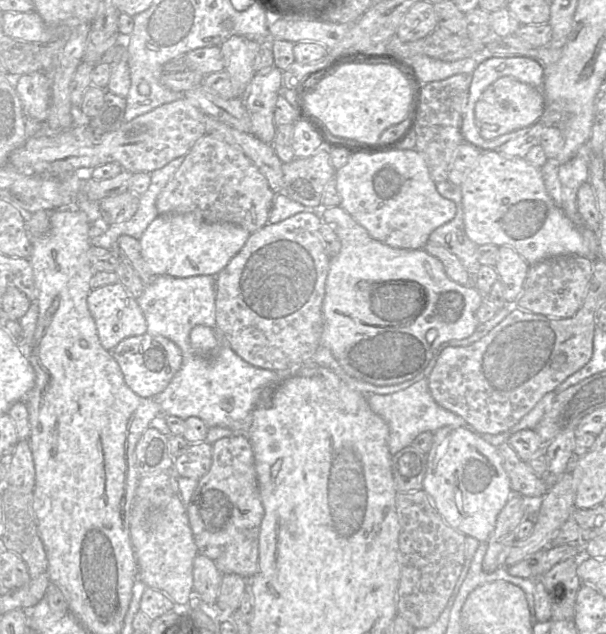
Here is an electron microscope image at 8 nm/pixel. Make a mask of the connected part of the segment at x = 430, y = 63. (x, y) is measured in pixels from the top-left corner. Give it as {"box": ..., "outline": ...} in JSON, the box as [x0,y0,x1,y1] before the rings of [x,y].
{"box":[407,55,479,84],"outline":[[[424,55],[407,58],[423,84],[440,81],[457,74],[472,74],[479,62],[473,57],[442,61]]]}

